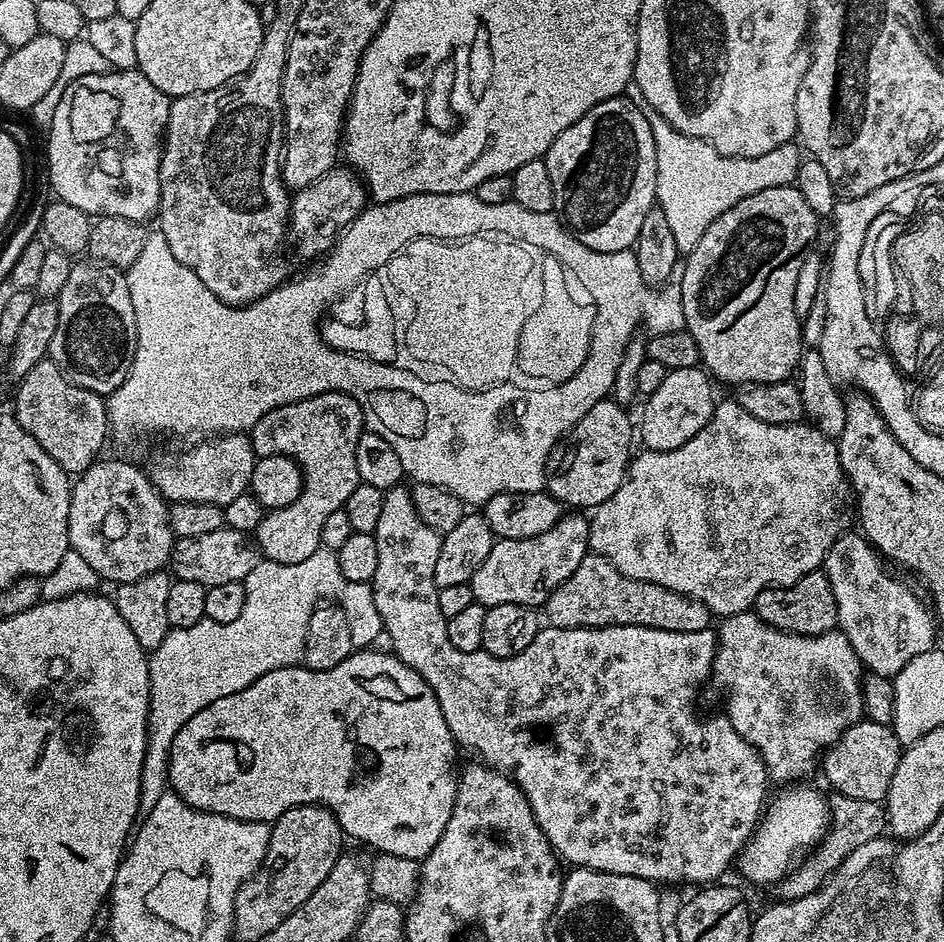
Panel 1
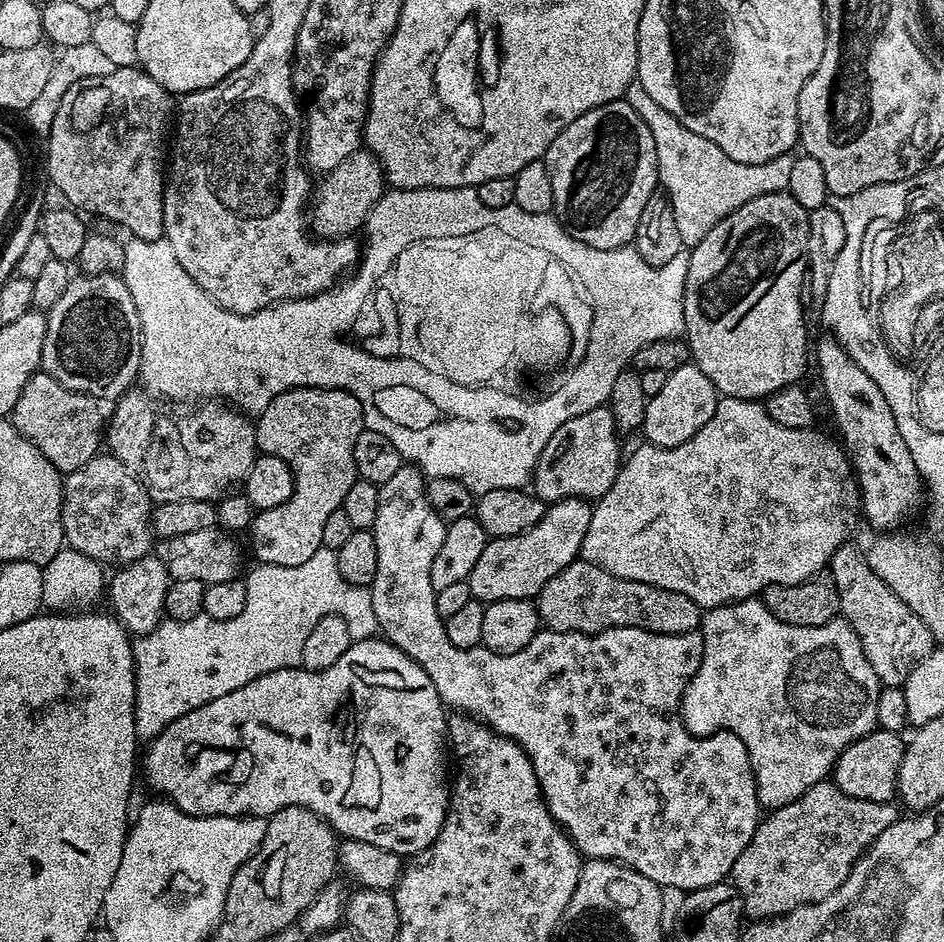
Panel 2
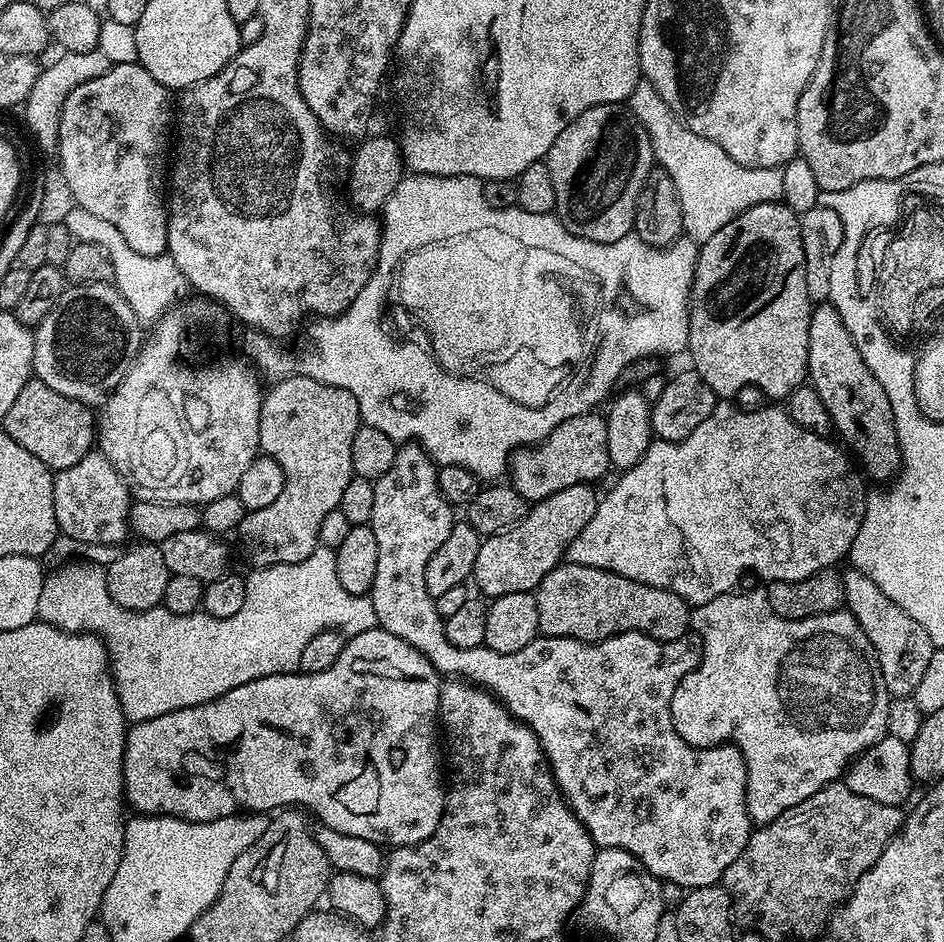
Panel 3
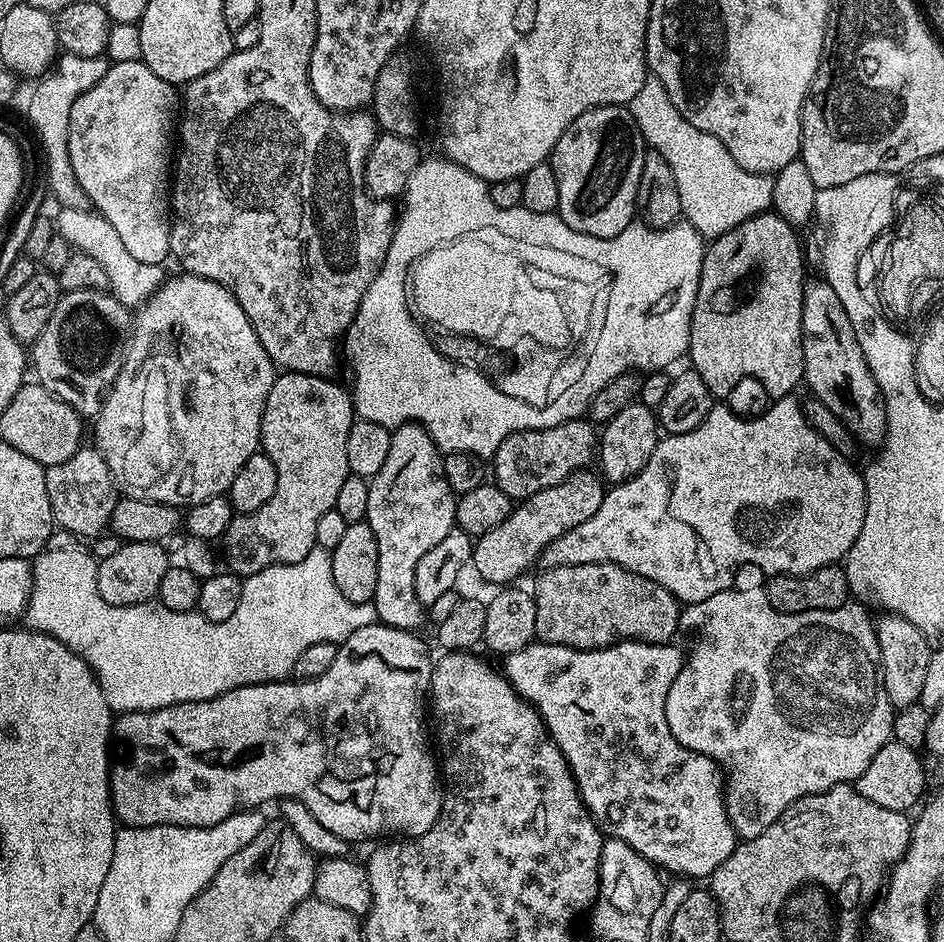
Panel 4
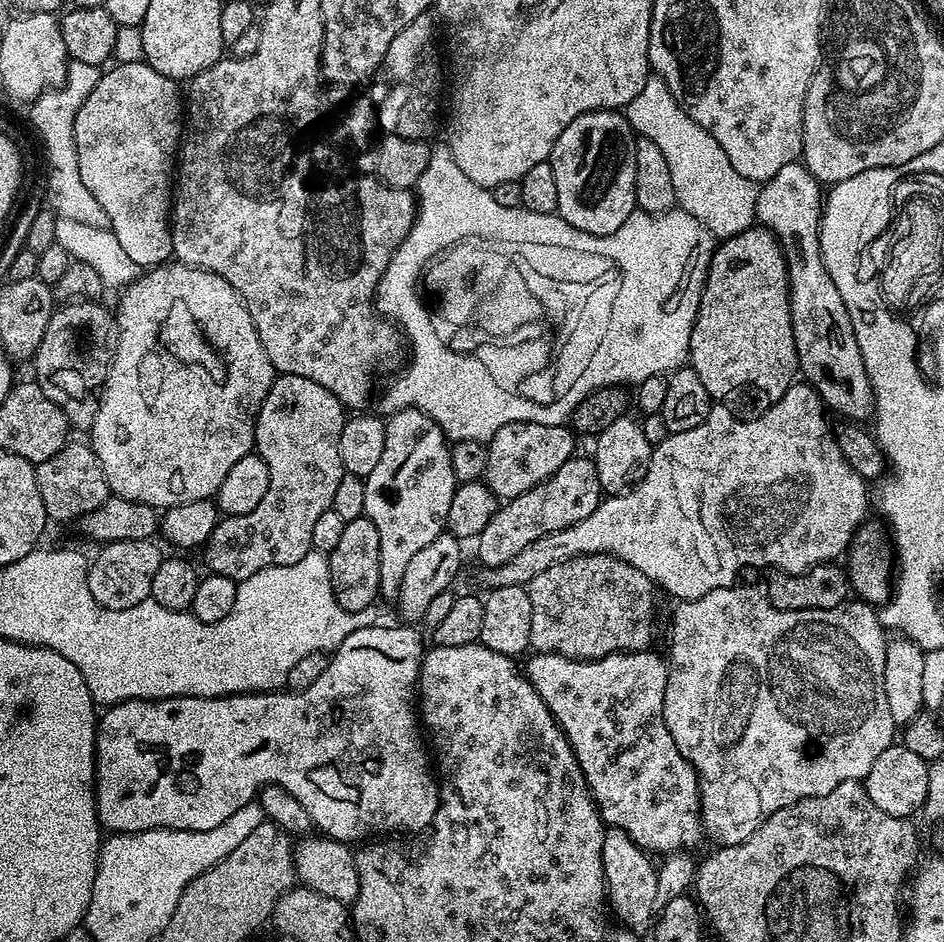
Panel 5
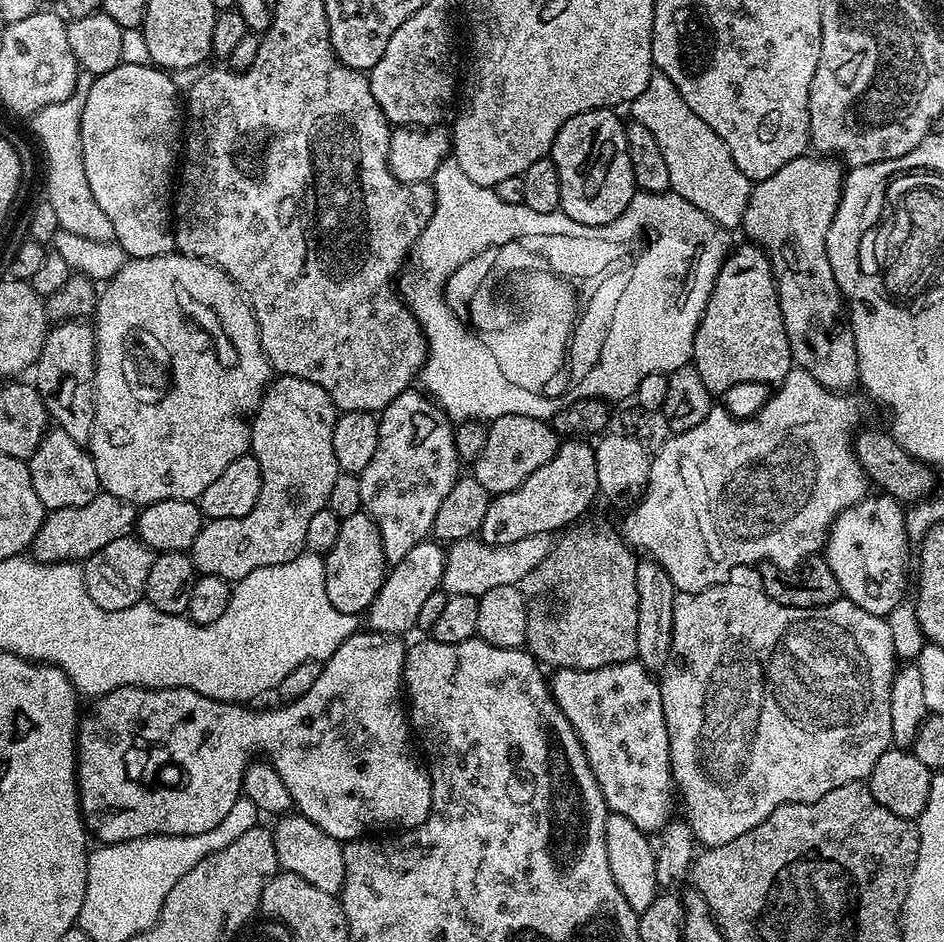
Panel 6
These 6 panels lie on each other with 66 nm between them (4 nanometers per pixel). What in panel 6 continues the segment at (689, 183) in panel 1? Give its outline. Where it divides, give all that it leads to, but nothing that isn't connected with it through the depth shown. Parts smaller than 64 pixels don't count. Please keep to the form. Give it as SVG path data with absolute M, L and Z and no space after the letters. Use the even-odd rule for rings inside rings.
M659 70L653 71L646 90L642 90L642 94L638 94L638 98L632 100L630 111L632 111L631 119L637 124L646 126L646 130L650 130L658 141L658 147L662 149L662 159L670 169L671 191L686 198L690 206L698 206L698 210L702 210L702 214L706 214L718 226L729 230L739 229L744 222L748 196L754 187L753 181L748 180L746 174L738 170L738 166L734 166L734 158L730 158L726 142L722 142L722 138L718 138L718 134L710 130L710 126L706 126L706 122L702 122L702 118L698 118L698 114L694 114L690 106L686 106L674 82L670 82L670 78L666 78L666 74L662 74Z

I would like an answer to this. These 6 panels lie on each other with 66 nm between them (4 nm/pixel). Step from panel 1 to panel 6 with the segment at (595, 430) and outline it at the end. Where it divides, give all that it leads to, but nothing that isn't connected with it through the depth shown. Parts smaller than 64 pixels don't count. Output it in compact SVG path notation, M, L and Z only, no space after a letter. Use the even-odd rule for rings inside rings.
M506 414L491 421L487 430L486 446L482 446L482 454L474 462L474 475L492 496L515 492L522 486L522 482L526 482L526 478L530 478L530 474L534 474L534 470L546 466L546 462L554 458L562 443L561 437L557 436L548 420L522 414Z

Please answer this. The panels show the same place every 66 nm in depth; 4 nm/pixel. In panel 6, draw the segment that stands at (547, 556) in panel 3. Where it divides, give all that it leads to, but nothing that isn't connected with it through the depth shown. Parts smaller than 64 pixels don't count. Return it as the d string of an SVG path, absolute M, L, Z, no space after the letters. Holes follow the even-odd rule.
M584 438L565 439L554 458L534 470L515 492L489 499L479 539L486 544L513 544L520 538L530 538L530 534L559 533L579 521L576 519L598 500L599 491L595 447Z

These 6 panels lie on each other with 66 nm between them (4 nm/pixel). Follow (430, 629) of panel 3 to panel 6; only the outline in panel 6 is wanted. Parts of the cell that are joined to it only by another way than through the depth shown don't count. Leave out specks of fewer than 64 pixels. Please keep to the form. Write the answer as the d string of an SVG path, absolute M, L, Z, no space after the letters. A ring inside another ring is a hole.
M423 391L398 394L378 419L378 450L374 450L374 458L358 473L360 506L378 526L384 558L393 566L402 562L414 546L429 539L434 516L461 475L462 461L454 446L453 421ZM636 660L602 666L598 670L558 668L551 675L552 697L566 714L570 726L580 739L580 745L584 747L588 765L602 790L605 804L612 812L630 818L630 822L634 822L634 826L643 832L659 833L673 815L672 796L674 800L670 742L662 710L660 680Z

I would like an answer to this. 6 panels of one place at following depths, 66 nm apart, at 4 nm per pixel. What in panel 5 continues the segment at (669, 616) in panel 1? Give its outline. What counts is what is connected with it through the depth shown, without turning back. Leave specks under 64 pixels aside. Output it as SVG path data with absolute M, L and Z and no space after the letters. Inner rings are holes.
M576 556L573 560L567 560L556 565L554 569L554 577L556 580L548 580L552 578L544 578L535 585L534 595L532 598L532 625L530 626L530 638L532 639L531 647L536 652L549 652L550 654L562 654L566 658L574 658L575 660L597 660L603 656L609 656L615 652L643 652L651 649L652 631L656 628L656 608L652 605L652 588L653 581L646 578L646 574L642 574L634 566L630 566L626 562L622 562L616 556Z

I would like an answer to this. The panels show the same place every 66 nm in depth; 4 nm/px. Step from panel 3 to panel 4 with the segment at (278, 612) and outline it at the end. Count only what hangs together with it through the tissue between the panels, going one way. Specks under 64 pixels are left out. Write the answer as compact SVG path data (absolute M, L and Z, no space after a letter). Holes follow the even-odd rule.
M314 547L310 550L310 554L306 554L306 558L302 558L302 562L271 564L266 570L258 570L258 574L243 577L242 599L238 601L238 610L234 610L234 614L230 614L230 618L226 618L226 622L210 622L199 610L179 612L178 610L170 610L166 605L159 602L114 606L110 602L106 602L102 598L102 594L98 594L95 567L89 566L89 568L84 568L84 564L90 563L89 565L91 565L93 563L90 553L83 552L80 548L54 548L41 552L39 556L31 561L32 593L29 595L28 607L22 615L23 623L33 632L45 632L47 636L58 638L58 642L62 642L70 650L77 652L92 668L93 674L96 675L96 680L102 686L102 694L106 694L106 702L112 707L113 713L116 714L153 712L154 710L162 710L166 706L174 706L182 702L209 700L242 686L269 684L275 680L289 679L294 670L294 662L298 662L298 658L302 655L302 650L307 650L309 646L314 646L314 642L330 642L339 646L344 643L346 638L350 638L350 634L354 634L354 630L362 630L362 626L370 626L377 623L375 604L355 604L350 602L350 598L345 598L342 595L342 590L338 590L338 586L334 586L332 558L327 548Z

